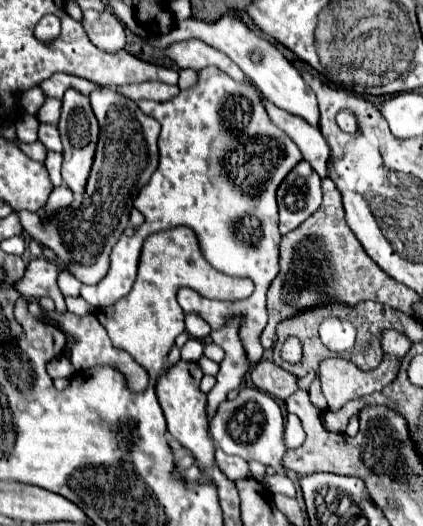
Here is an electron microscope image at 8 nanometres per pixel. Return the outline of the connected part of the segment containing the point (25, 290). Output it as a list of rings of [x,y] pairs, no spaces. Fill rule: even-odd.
[[[31,260],[27,266],[25,276],[17,282],[17,290],[23,296],[51,296],[57,304],[59,312],[65,312],[65,300],[63,294],[57,286],[57,276],[59,276],[59,268],[49,262],[49,260]]]

